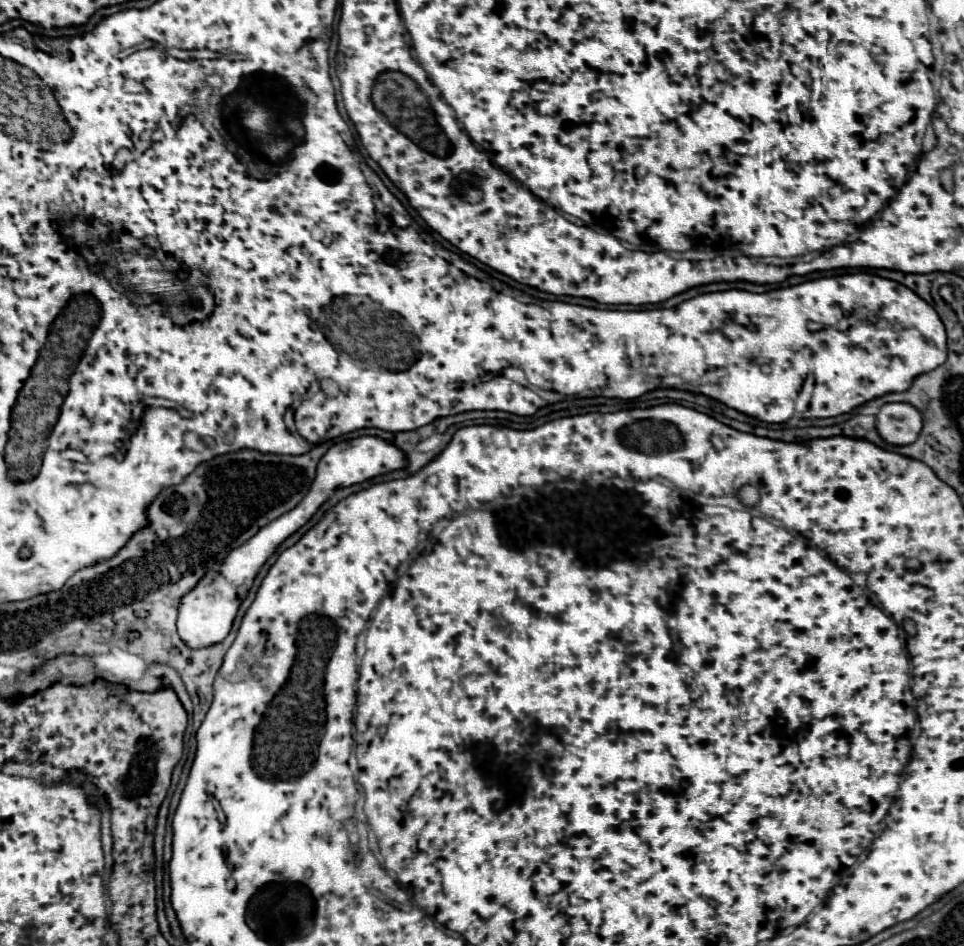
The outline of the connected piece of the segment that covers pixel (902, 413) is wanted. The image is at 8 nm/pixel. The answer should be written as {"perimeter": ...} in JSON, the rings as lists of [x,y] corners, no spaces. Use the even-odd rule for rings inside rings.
{"perimeter":[[[885,403],[877,413],[877,431],[891,445],[913,443],[921,427],[921,413],[909,403]]]}

